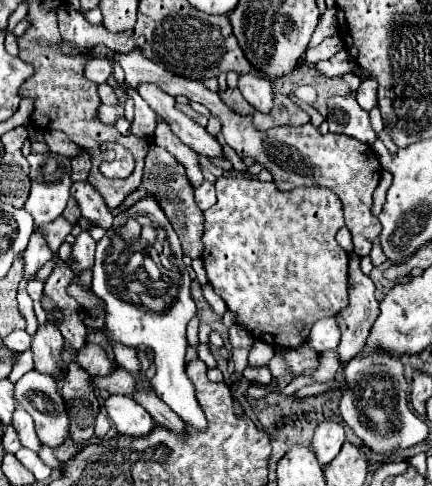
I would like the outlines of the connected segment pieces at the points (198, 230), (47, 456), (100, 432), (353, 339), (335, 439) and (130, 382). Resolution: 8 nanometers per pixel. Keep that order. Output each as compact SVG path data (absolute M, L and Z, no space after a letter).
M152 144L148 154L146 154L146 160L144 160L142 184L150 194L154 194L160 200L162 210L170 218L170 222L172 222L172 226L174 226L174 230L182 242L184 254L192 256L192 258L201 256L204 216L202 216L202 210L194 202L194 186L190 186L190 180L186 178L186 168L182 164L178 164L178 160L168 150L162 150L160 146Z
M43 445L39 450L38 456L46 465L50 466L51 468L59 468L63 470L65 463L60 462L55 457L53 450L48 446Z
M99 413L95 419L95 435L100 439L104 439L110 428L109 418L107 418L106 415L101 415L101 413Z
M350 254L350 304L344 308L336 320L342 330L342 340L338 344L338 362L348 362L364 350L370 326L378 318L378 300L374 298L372 280L360 270L360 256Z
M320 422L314 430L314 438L312 438L310 448L314 450L318 462L326 464L332 458L336 458L344 440L346 440L344 428L338 422Z
M116 368L112 376L90 376L90 382L96 390L108 390L110 394L132 394L134 392L134 378L124 370Z

